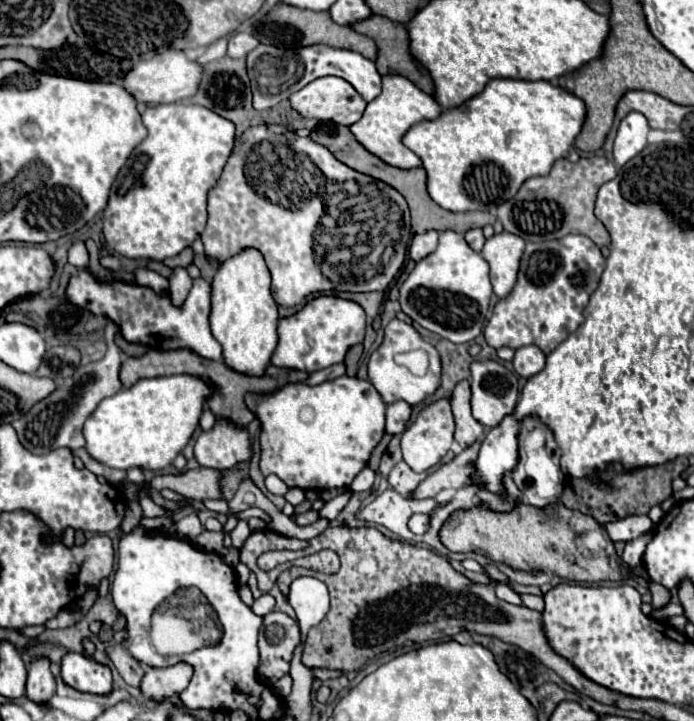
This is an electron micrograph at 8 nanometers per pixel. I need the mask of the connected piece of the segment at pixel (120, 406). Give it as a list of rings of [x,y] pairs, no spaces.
[[[193,375],[141,379],[133,387],[103,399],[89,415],[83,425],[85,449],[95,461],[111,469],[165,469],[189,443],[209,395],[211,387]]]

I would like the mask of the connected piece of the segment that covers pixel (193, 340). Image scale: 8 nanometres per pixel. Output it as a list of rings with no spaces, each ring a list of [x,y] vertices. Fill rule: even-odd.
[[[79,271],[71,277],[67,287],[67,299],[79,307],[87,307],[95,315],[107,315],[113,319],[127,341],[143,343],[153,349],[181,349],[187,347],[205,359],[221,361],[221,345],[215,341],[209,329],[211,313],[211,285],[205,279],[195,279],[193,289],[183,307],[173,307],[169,297],[161,297],[147,287],[127,283],[101,283],[91,273]]]

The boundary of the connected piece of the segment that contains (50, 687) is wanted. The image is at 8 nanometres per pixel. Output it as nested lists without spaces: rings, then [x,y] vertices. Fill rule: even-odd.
[[[49,659],[31,661],[27,675],[27,699],[35,705],[45,705],[55,695],[55,677],[49,671]]]

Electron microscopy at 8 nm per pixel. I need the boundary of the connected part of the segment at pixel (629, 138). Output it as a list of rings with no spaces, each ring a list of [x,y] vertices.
[[[631,111],[621,121],[621,125],[617,129],[615,145],[613,145],[615,163],[619,167],[623,167],[627,161],[631,161],[635,155],[639,155],[639,151],[643,151],[647,147],[647,133],[649,133],[649,125],[641,113]]]

